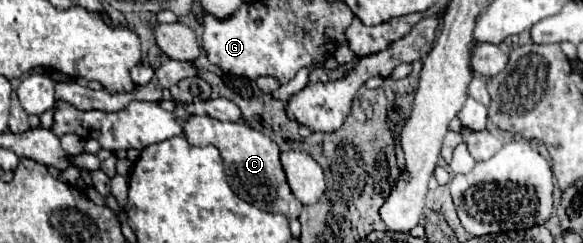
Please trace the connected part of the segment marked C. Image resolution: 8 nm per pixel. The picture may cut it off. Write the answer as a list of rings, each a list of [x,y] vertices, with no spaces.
[[[192,115],[184,123],[184,135],[190,145],[196,147],[214,145],[220,151],[222,161],[228,169],[228,179],[232,177],[230,187],[242,201],[252,203],[254,207],[268,213],[282,213],[288,219],[296,219],[300,215],[302,203],[290,191],[286,173],[280,163],[280,147],[270,137],[244,123],[218,121],[212,117],[198,117],[198,115]]]

